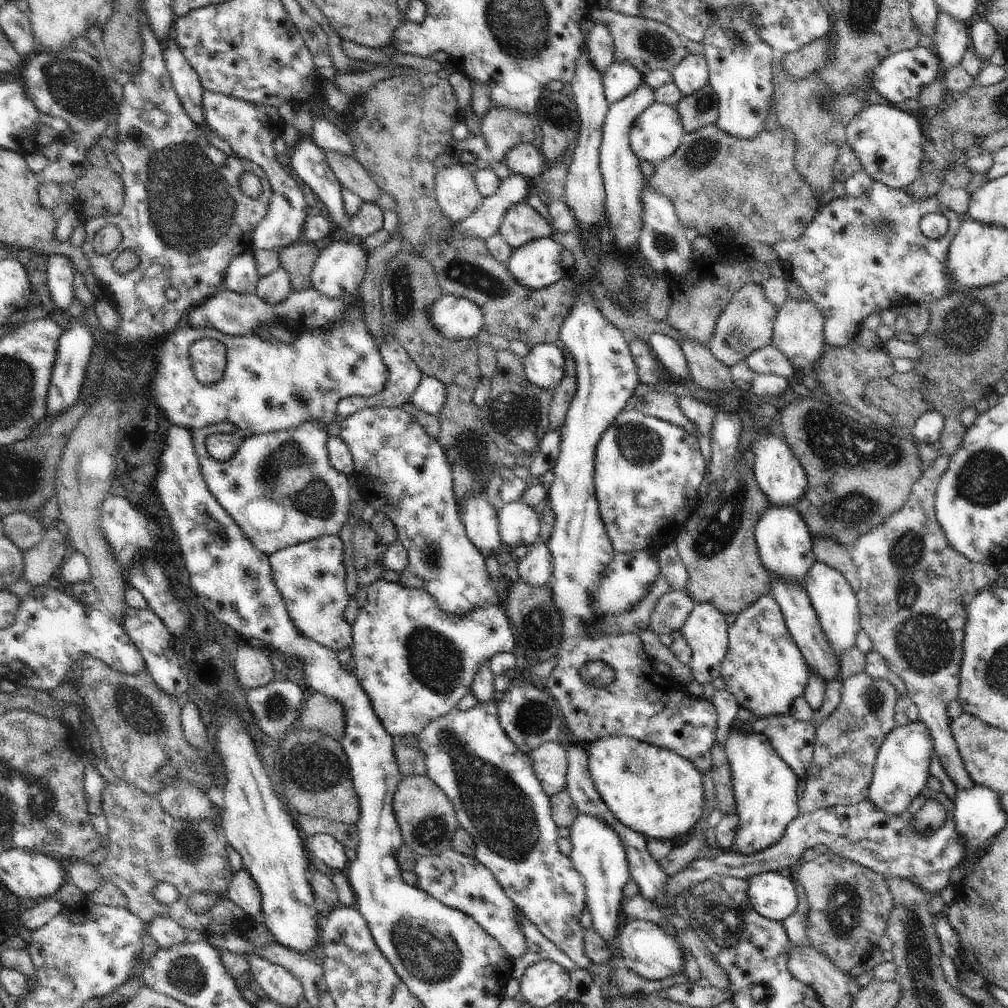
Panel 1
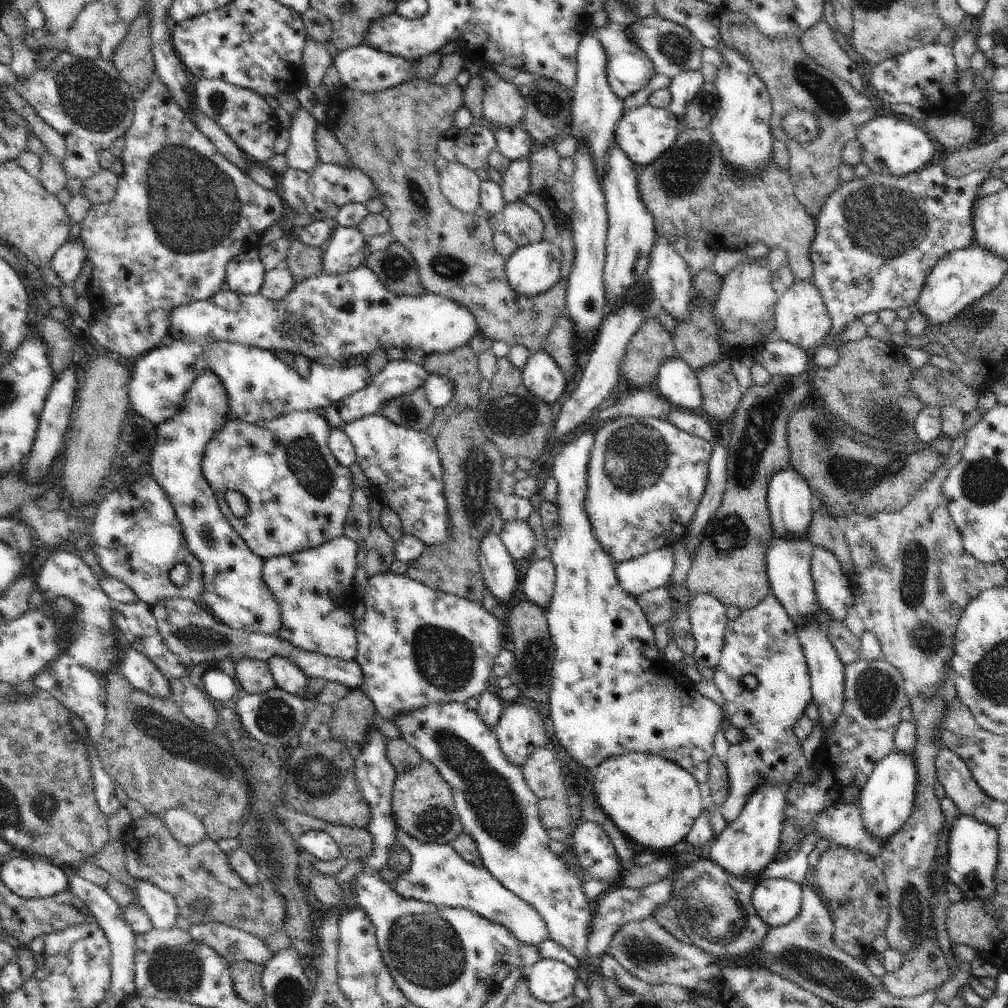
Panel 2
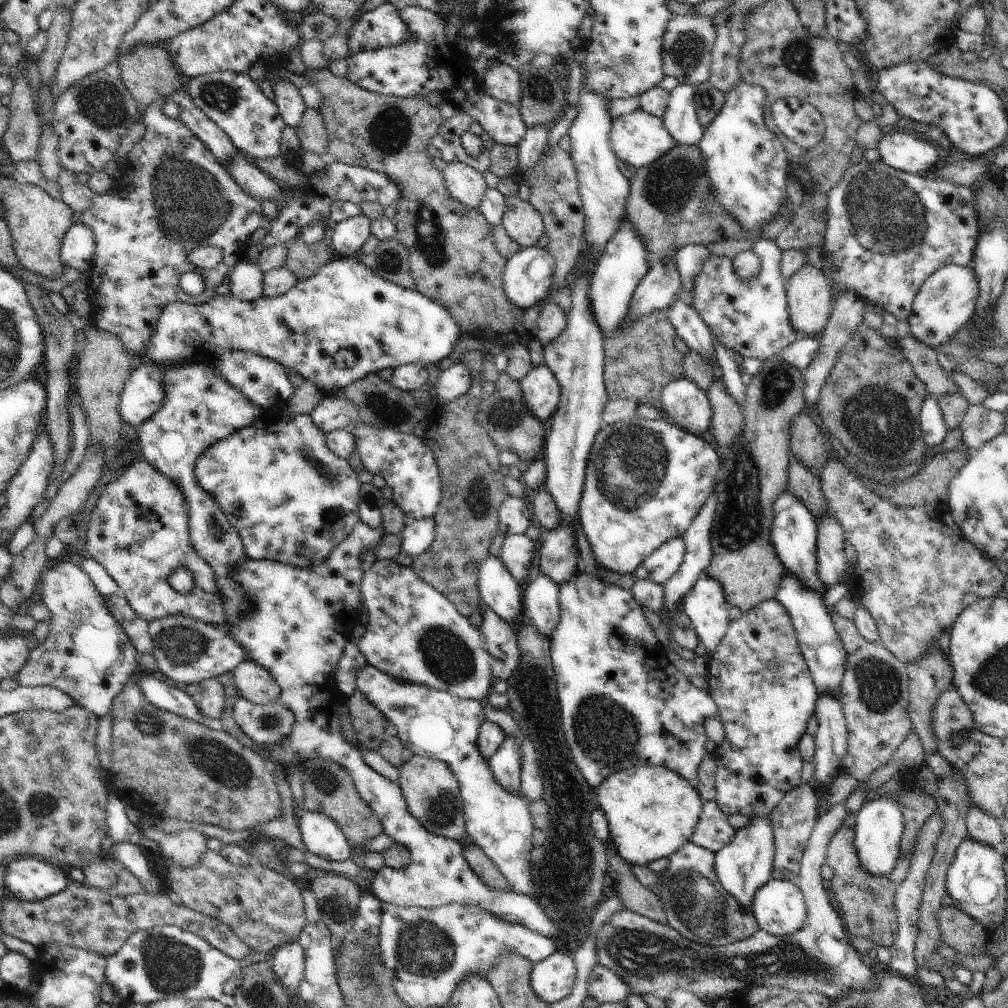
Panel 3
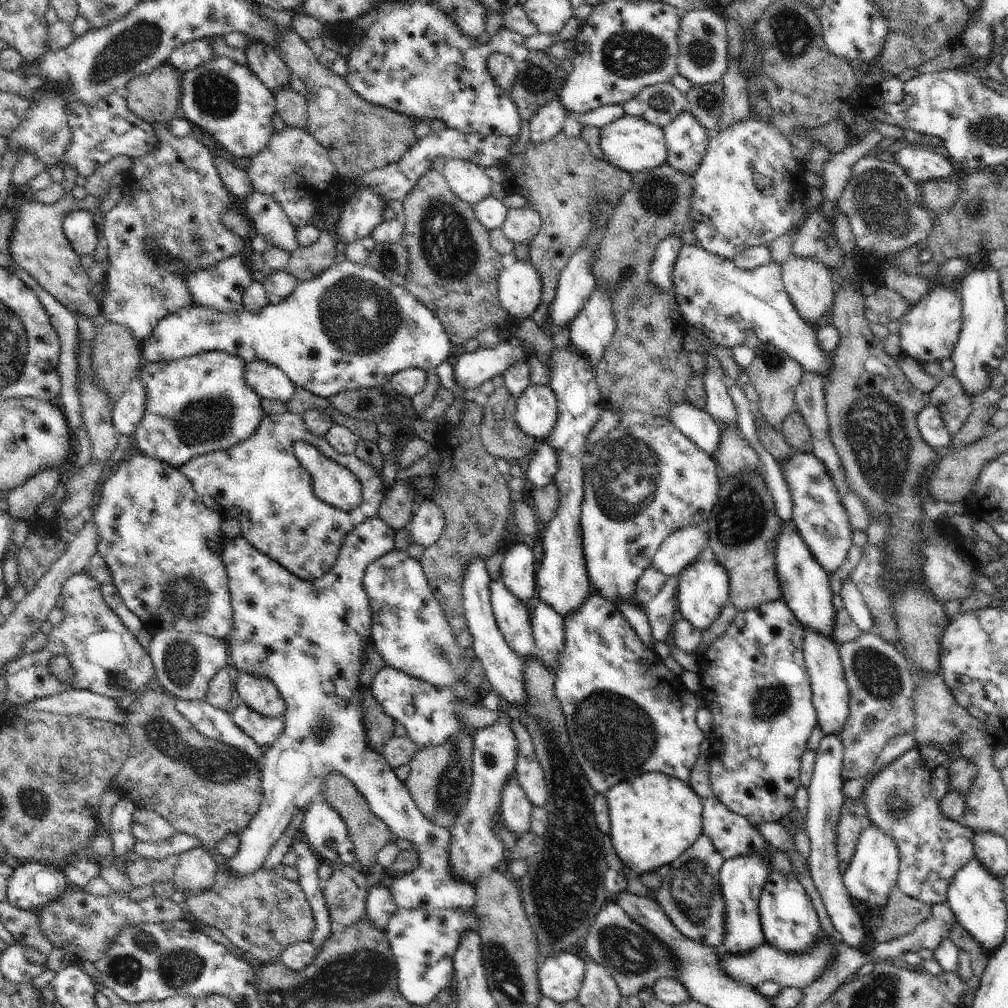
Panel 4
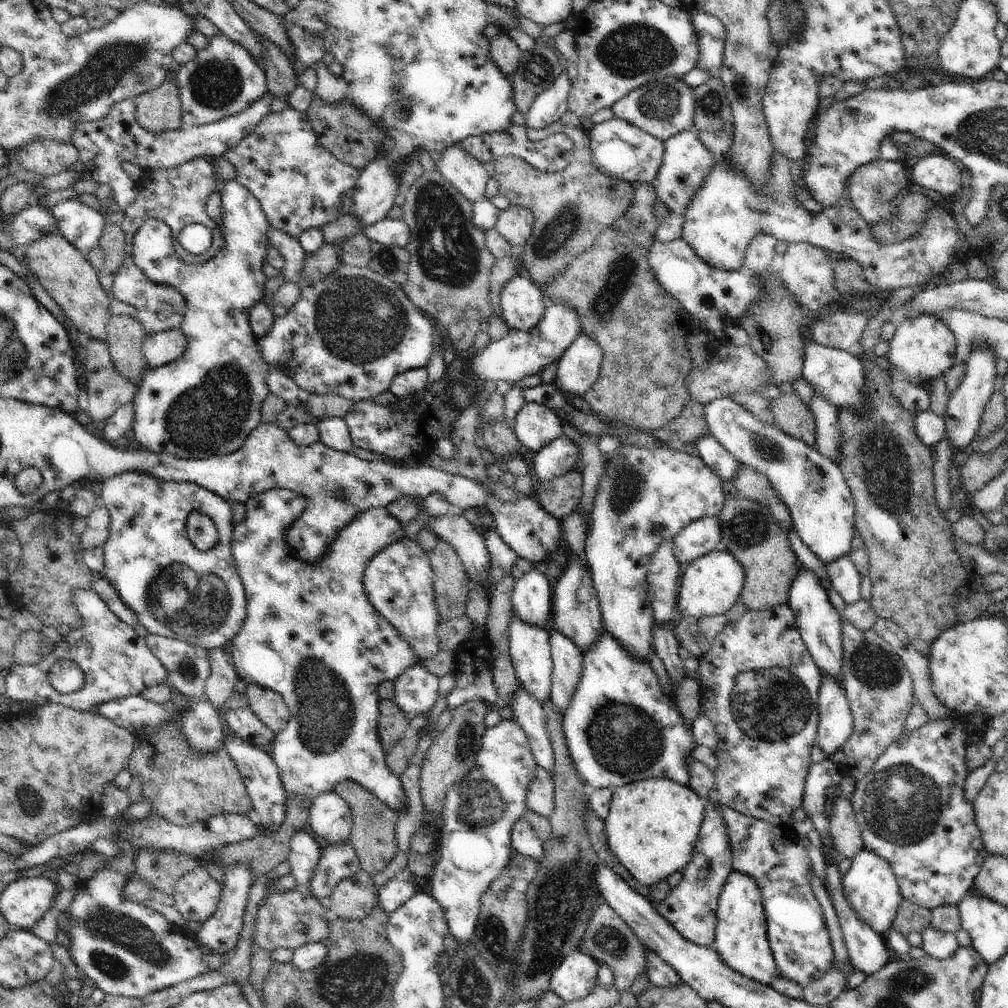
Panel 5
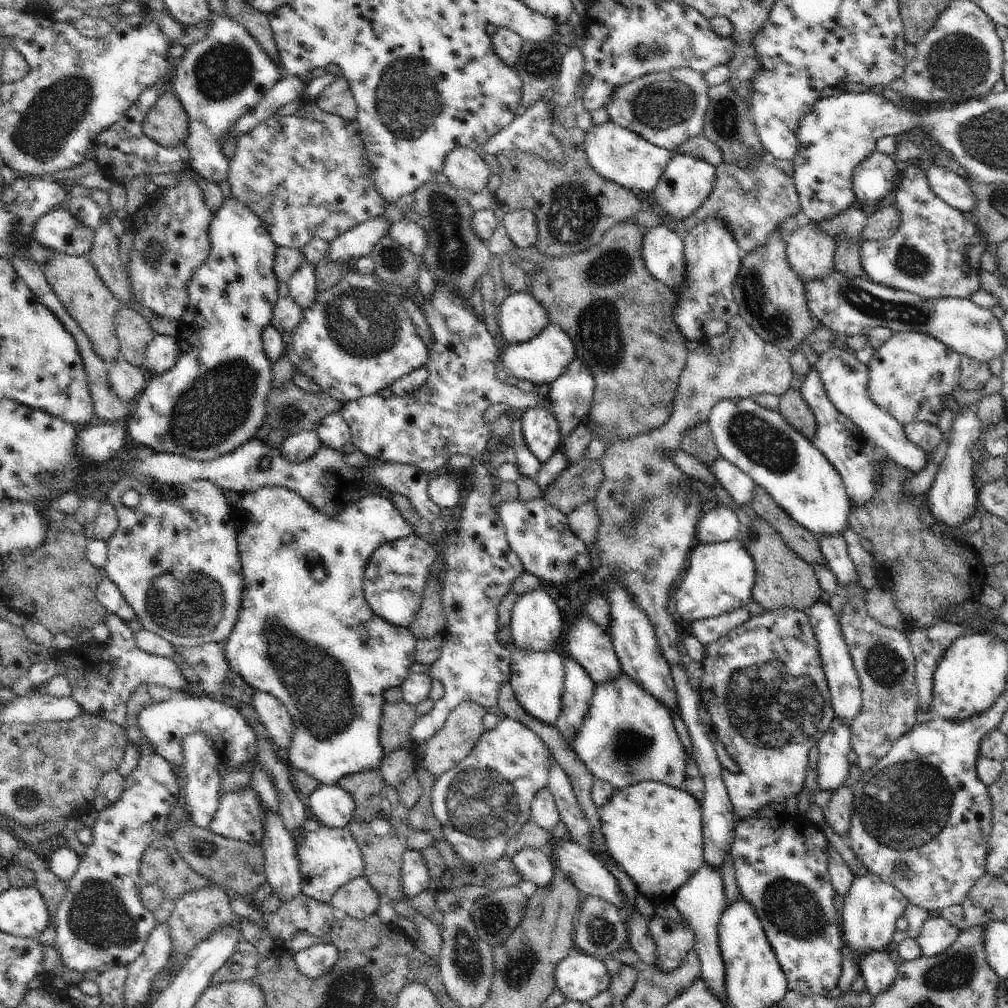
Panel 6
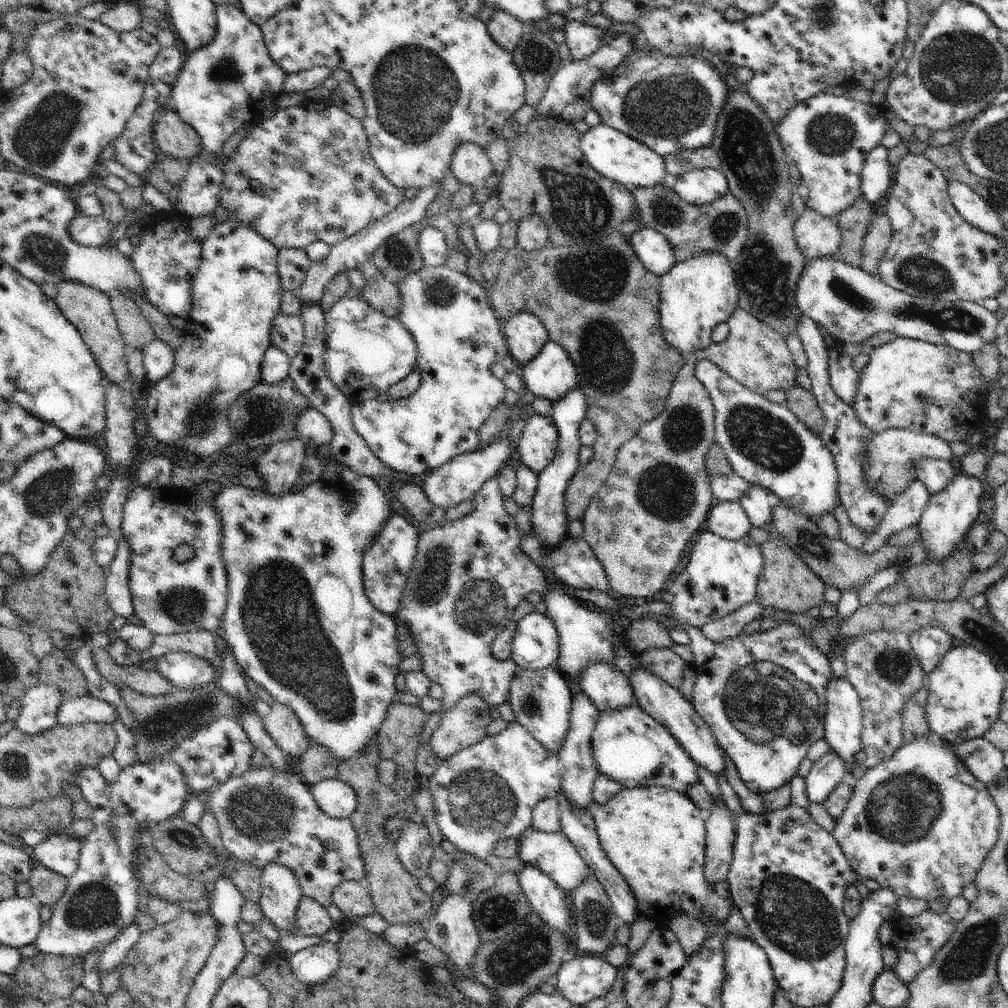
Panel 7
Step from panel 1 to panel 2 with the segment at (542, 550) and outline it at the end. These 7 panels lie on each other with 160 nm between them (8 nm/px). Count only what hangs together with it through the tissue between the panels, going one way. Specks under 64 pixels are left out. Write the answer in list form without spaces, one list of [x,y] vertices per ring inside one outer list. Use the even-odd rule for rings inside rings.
[[[550,559],[533,561],[519,588],[522,588],[528,601],[547,612],[555,591],[555,566]]]

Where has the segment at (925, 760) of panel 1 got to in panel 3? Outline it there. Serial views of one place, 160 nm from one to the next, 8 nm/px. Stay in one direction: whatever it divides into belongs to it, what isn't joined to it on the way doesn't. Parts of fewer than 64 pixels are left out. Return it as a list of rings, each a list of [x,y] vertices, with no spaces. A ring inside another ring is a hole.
[[[889,793],[866,802],[856,815],[856,826],[853,830],[860,866],[872,876],[889,877],[899,860],[901,837],[904,832],[904,817],[899,806],[899,795]]]

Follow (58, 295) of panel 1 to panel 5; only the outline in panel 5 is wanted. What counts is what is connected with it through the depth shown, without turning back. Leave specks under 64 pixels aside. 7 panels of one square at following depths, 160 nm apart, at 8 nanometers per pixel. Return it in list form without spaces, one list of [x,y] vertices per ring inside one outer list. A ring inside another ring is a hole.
[[[76,199],[61,201],[51,211],[54,220],[56,220],[56,228],[58,228],[59,234],[71,246],[80,250],[84,256],[99,245],[105,226],[102,212],[94,211],[90,206],[86,206],[86,204],[82,204],[80,200]]]

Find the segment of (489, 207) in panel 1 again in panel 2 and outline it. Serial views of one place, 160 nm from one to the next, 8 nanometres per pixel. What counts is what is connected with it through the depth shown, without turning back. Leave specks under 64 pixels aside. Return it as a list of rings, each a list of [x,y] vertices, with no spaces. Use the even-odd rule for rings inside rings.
[[[527,156],[516,159],[509,164],[508,170],[502,174],[502,192],[507,204],[522,199],[530,193],[531,160]]]

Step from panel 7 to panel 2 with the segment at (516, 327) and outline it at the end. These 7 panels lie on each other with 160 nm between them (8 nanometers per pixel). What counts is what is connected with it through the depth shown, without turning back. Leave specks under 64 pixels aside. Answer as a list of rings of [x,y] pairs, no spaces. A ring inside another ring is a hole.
[[[542,239],[519,247],[507,260],[505,275],[513,291],[535,297],[548,292],[561,280],[560,260],[559,244]]]

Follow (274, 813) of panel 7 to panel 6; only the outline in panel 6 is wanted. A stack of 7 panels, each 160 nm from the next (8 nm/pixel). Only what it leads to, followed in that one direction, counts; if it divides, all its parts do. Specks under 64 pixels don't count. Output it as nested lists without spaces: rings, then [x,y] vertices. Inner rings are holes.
[[[246,787],[238,792],[226,792],[219,799],[218,810],[208,824],[208,829],[219,836],[261,844],[264,837],[266,812],[258,800],[254,788]],[[308,815],[306,822],[304,822],[304,828],[302,828],[302,832],[300,832],[300,836],[298,836],[298,838],[293,838],[293,840],[296,846],[298,860],[300,860],[299,872],[303,886],[302,893],[306,894],[309,898],[317,902],[330,903],[332,896],[342,888],[344,884],[363,875],[365,866],[363,856],[354,836],[352,836],[347,827],[328,828],[328,826],[320,824],[313,816]]]

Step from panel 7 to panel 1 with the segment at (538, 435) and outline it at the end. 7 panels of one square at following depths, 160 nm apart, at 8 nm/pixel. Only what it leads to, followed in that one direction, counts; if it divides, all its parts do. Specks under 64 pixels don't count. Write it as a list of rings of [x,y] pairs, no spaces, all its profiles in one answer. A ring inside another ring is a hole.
[[[555,343],[532,347],[522,361],[528,382],[538,388],[554,392],[564,378],[564,353]]]

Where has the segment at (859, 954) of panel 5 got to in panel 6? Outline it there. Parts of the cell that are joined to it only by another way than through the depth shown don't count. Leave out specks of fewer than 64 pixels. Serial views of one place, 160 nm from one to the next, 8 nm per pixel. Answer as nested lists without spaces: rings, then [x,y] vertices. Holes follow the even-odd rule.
[[[872,950],[870,954],[864,954],[857,964],[871,998],[876,998],[878,994],[893,986],[898,964],[887,952]]]

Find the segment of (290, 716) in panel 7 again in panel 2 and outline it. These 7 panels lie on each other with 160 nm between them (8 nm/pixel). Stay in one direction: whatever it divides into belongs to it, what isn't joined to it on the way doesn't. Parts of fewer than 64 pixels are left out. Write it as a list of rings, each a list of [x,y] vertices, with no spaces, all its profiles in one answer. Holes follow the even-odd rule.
[[[251,658],[239,660],[235,676],[240,692],[248,695],[261,695],[275,687],[268,661]]]

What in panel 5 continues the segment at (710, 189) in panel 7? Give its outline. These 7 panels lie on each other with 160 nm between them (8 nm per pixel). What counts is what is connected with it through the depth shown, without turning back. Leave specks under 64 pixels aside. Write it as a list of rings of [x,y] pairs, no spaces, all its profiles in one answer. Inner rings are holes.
[[[693,127],[668,138],[664,142],[663,164],[654,180],[658,200],[661,200],[664,206],[668,208],[668,216],[662,219],[660,228],[656,230],[656,237],[659,242],[672,242],[682,238],[686,208],[692,202],[694,194],[704,184],[704,178],[710,174],[710,170],[716,162],[717,157],[700,142],[698,133],[699,131]]]

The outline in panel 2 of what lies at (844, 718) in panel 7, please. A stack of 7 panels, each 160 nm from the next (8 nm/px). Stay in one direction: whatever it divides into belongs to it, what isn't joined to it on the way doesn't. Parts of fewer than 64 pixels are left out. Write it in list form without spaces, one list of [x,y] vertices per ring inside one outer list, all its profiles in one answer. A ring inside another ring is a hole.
[[[788,466],[783,471],[778,471],[770,481],[767,490],[767,505],[772,519],[773,534],[780,539],[808,538],[809,526],[813,519],[815,509],[814,491],[809,487],[803,476]]]

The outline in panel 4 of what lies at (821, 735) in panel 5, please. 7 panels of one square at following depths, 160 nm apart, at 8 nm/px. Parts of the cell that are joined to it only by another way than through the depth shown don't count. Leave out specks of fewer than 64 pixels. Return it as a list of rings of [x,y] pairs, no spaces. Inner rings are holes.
[[[804,628],[802,640],[804,662],[811,681],[812,703],[817,715],[817,724],[824,735],[841,734],[849,712],[849,688],[847,686],[844,666],[840,660],[840,648],[832,636],[820,634],[816,630]]]

